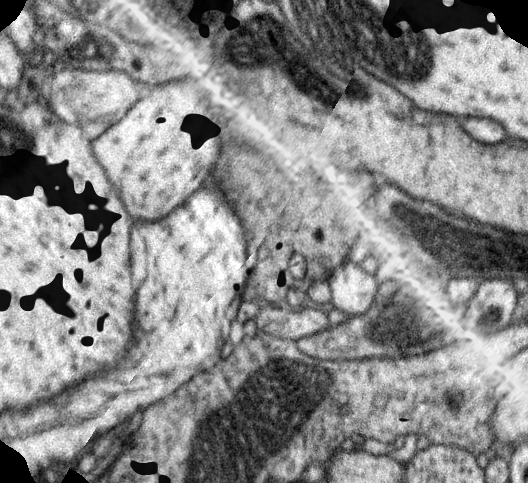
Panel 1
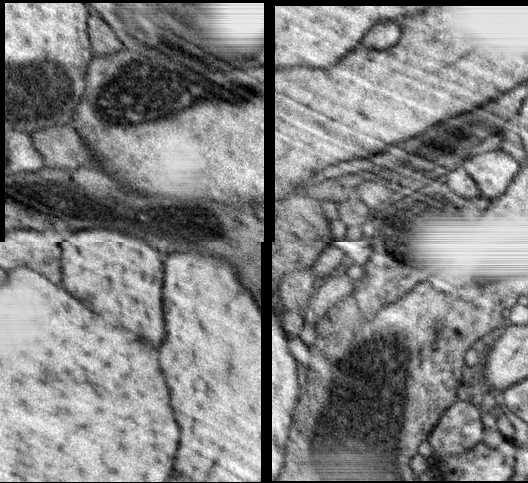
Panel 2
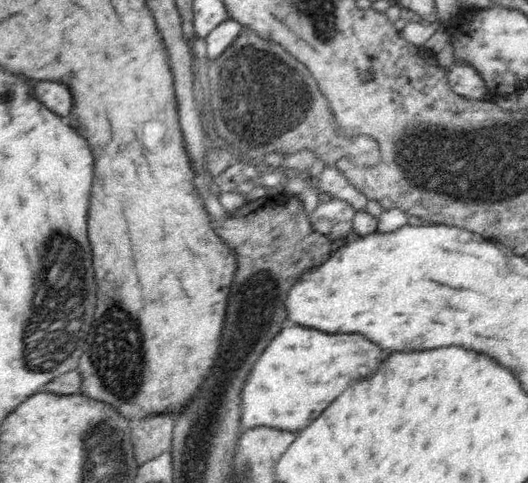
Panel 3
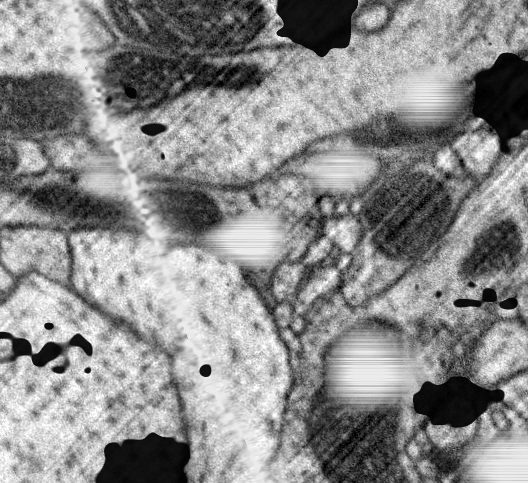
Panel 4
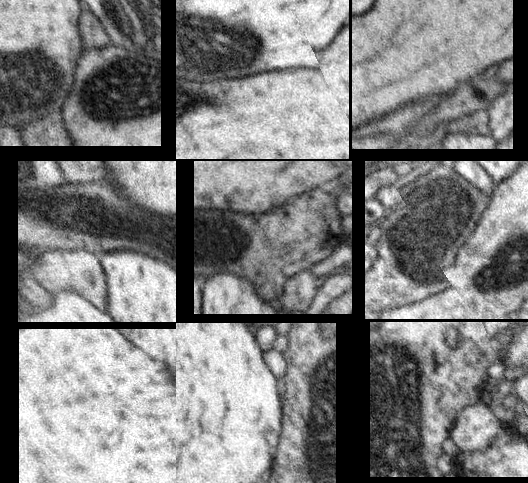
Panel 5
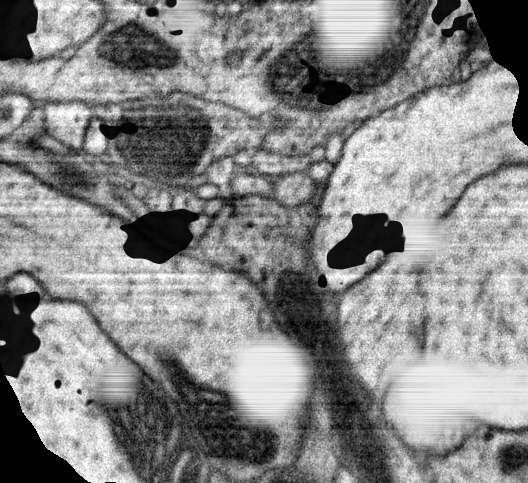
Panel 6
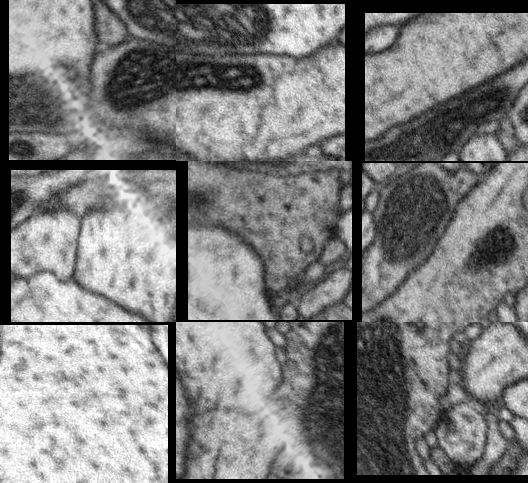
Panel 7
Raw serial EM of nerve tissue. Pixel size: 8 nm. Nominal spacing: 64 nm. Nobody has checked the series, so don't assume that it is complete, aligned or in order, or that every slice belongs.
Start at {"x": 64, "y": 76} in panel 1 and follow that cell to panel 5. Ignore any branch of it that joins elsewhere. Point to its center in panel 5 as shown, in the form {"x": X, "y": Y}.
{"x": 79, "y": 270}

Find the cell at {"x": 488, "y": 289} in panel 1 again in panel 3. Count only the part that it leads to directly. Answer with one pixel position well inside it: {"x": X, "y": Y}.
{"x": 209, "y": 11}

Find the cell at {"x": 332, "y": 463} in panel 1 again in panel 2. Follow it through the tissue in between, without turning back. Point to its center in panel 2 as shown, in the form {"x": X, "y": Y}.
{"x": 521, "y": 352}

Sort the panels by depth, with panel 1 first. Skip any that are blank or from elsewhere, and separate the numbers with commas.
1, 7, 4, 2, 6, 5, 3

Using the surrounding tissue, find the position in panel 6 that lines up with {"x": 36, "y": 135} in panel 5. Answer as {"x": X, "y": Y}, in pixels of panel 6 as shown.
{"x": 326, "y": 472}

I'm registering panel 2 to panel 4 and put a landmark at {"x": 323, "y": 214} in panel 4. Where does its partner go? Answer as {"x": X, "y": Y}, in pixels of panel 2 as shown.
{"x": 335, "y": 231}

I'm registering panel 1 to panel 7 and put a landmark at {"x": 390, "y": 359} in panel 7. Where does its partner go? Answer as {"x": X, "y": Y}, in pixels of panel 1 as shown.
{"x": 298, "y": 413}

